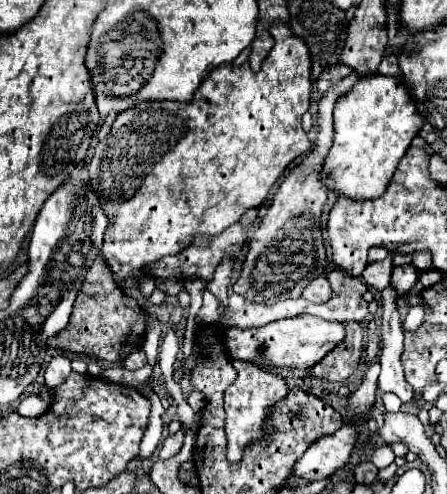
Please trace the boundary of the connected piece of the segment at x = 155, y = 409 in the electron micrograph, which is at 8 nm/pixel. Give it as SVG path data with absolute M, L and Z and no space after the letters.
M142 391L142 395L152 403L152 411L150 411L150 423L148 423L148 429L142 437L142 443L140 443L140 453L138 453L138 459L148 459L156 447L160 445L160 437L162 437L162 413L164 413L164 407L162 407L162 401L160 397L154 393L154 391Z

